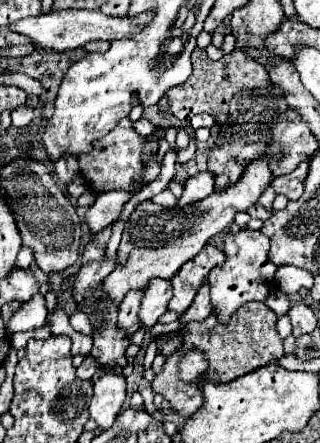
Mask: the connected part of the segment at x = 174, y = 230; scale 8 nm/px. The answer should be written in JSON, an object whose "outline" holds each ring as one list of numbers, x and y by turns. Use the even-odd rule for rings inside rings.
{"outline":[[253,160,249,162,247,170,235,186,227,188,225,192,213,192,209,198,185,208,163,208,153,204,151,200,141,202,125,222,123,238,119,244,117,268,103,280,109,298,119,304,129,290,143,290,153,276,173,278,185,262,193,260,199,254,199,250,209,242,209,238,229,228,237,212,247,210,259,200,261,192,273,180,269,172,269,160]]}

